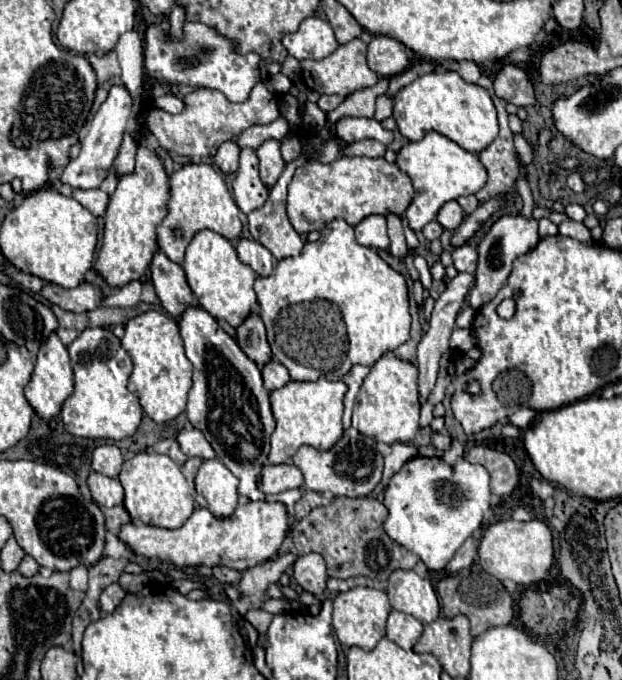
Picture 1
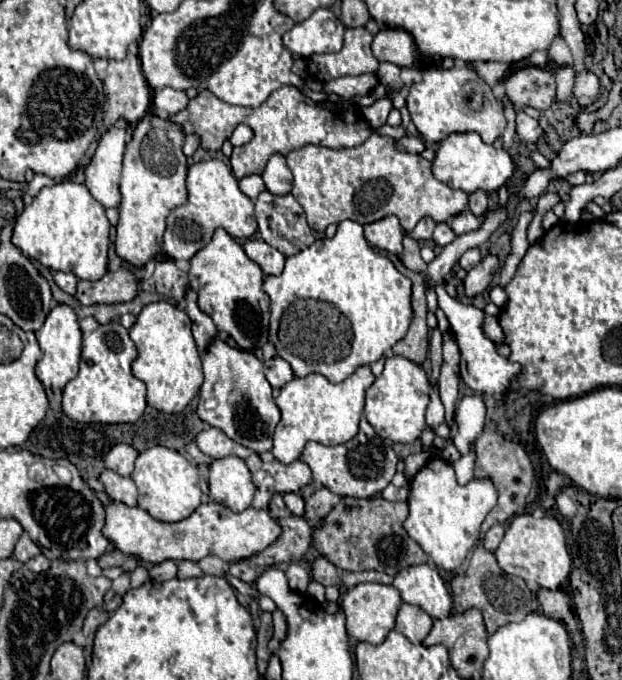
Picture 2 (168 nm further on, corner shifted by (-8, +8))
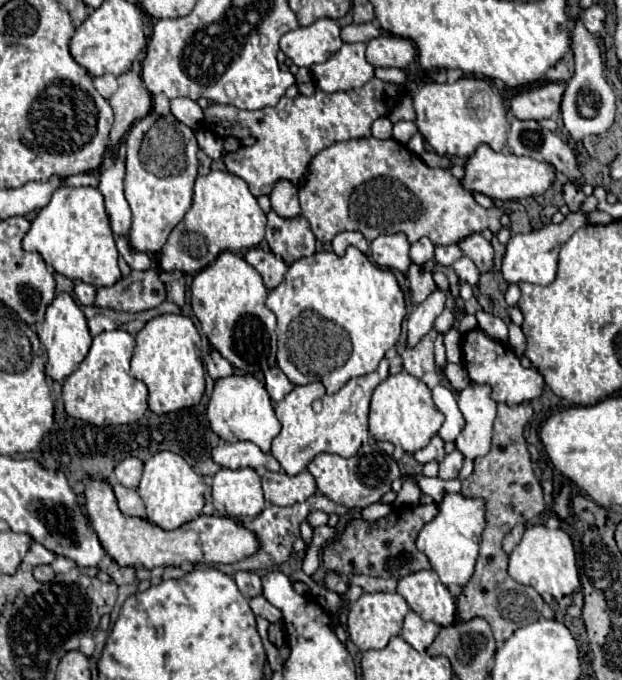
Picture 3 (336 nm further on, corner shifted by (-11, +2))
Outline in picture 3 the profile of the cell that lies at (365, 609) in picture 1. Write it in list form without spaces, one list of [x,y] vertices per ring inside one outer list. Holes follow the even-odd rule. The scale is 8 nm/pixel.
[[[362,594],[348,610],[348,634],[352,642],[364,652],[372,648],[384,648],[392,636],[398,636],[402,630],[402,620],[408,614],[408,604],[400,594]]]

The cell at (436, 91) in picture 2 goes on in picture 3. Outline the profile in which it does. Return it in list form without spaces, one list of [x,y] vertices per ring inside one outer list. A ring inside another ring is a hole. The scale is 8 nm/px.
[[[460,78],[454,84],[424,84],[414,98],[414,110],[418,114],[416,126],[424,140],[440,156],[468,158],[478,144],[488,144],[494,152],[500,152],[506,144],[508,120],[502,96],[492,82],[478,78]]]

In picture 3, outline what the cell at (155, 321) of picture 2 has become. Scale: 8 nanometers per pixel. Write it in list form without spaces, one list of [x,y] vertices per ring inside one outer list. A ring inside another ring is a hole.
[[[162,314],[148,320],[136,336],[130,376],[148,386],[148,406],[154,414],[168,414],[198,404],[204,394],[204,362],[202,338],[194,322],[184,314]]]

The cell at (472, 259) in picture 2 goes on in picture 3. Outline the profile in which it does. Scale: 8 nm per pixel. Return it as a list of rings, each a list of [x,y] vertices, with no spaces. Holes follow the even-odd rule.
[[[462,256],[460,260],[456,260],[456,262],[452,264],[452,268],[456,270],[456,274],[458,274],[460,282],[468,282],[472,288],[474,288],[474,286],[478,286],[480,270],[478,270],[478,266],[476,266],[468,256]]]

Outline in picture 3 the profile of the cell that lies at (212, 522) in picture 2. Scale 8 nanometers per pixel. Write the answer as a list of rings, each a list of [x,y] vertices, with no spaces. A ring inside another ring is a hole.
[[[86,480],[86,512],[98,538],[106,552],[120,564],[120,566],[180,566],[184,562],[202,562],[202,564],[234,564],[240,562],[256,550],[260,550],[260,542],[252,530],[242,526],[238,520],[230,516],[204,516],[200,514],[192,522],[176,528],[176,530],[162,530],[156,524],[144,518],[130,518],[124,516],[116,504],[114,492],[110,484],[104,480]]]

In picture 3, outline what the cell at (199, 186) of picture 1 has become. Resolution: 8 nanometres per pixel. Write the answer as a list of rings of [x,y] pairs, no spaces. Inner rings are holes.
[[[212,170],[210,174],[196,178],[192,208],[186,212],[184,220],[170,232],[160,252],[160,270],[180,270],[184,274],[196,274],[224,250],[238,252],[258,246],[264,240],[264,228],[266,214],[248,190],[248,184],[226,170]]]

